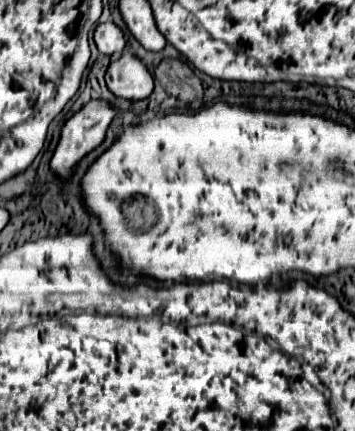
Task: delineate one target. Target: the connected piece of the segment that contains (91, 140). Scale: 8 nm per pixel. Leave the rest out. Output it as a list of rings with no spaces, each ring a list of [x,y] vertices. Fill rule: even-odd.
[[[96,98],[96,100],[86,102],[86,104],[64,124],[64,128],[62,128],[62,138],[60,138],[58,148],[56,148],[56,152],[54,152],[54,156],[52,156],[52,162],[50,162],[52,172],[58,174],[58,176],[64,176],[64,178],[70,176],[72,170],[74,170],[74,166],[76,166],[90,150],[94,150],[96,144],[100,144],[100,142],[104,140],[106,130],[108,130],[108,126],[110,126],[114,114],[116,114],[116,108],[114,108],[114,104],[108,102],[108,100]]]

